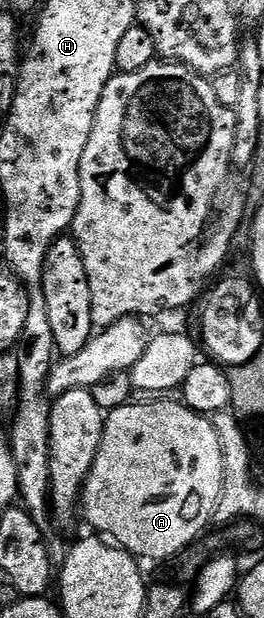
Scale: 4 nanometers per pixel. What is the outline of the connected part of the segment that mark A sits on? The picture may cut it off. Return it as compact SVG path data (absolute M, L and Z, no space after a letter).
M142 400L146 402L135 401L133 404L127 404L109 411L105 415L104 425L102 427L102 439L100 448L96 452L96 460L86 477L86 483L82 485L82 497L80 499L80 514L86 517L86 522L91 526L91 531L113 540L122 549L127 550L129 554L134 555L135 559L158 558L165 560L176 556L189 542L194 542L211 525L213 519L213 510L217 506L217 498L221 490L221 454L219 441L216 440L215 429L212 428L210 418L197 414L195 410L189 410L181 401L162 402L166 400Z

